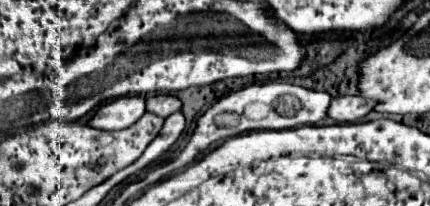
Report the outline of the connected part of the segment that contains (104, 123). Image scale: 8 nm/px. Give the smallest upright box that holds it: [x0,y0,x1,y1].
[90,96,146,130]

